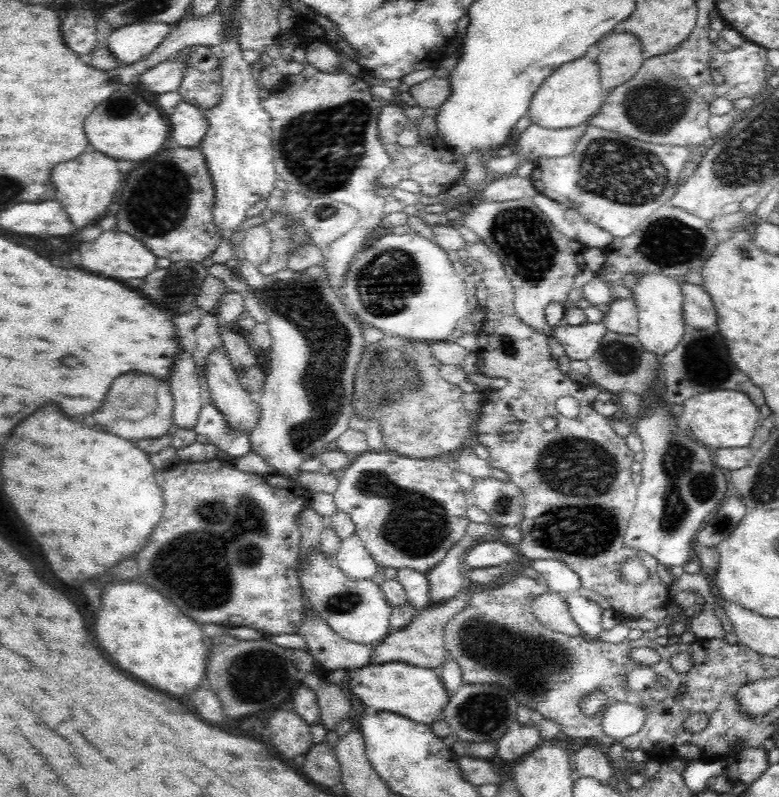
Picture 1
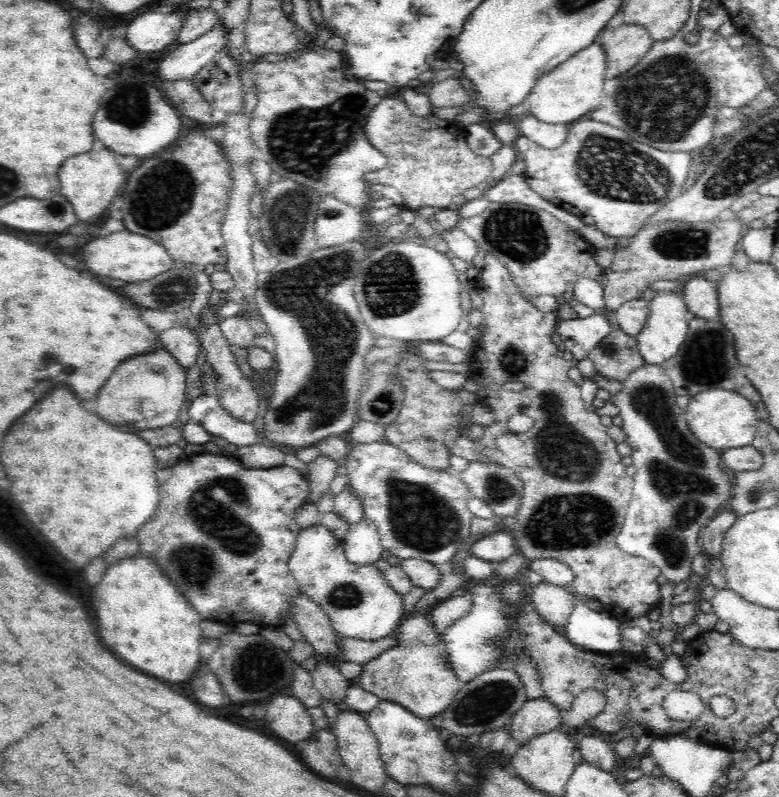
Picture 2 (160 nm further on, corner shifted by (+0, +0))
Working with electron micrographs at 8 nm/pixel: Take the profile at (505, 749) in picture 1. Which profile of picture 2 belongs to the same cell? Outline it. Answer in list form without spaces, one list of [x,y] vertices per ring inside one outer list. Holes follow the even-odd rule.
[[[534,698],[527,700],[520,707],[508,726],[511,736],[519,744],[529,741],[531,738],[550,732],[562,724],[561,712],[548,698]]]

